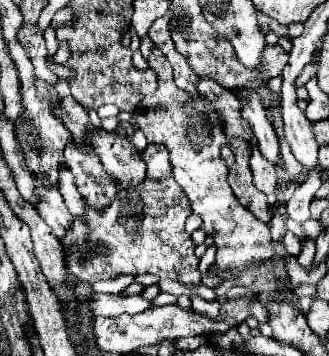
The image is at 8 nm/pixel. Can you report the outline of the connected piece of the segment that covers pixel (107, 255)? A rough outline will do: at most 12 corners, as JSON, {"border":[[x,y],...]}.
{"border":[[169,151],[147,179],[65,237],[67,269],[95,283],[151,273],[201,283],[189,199]]}

